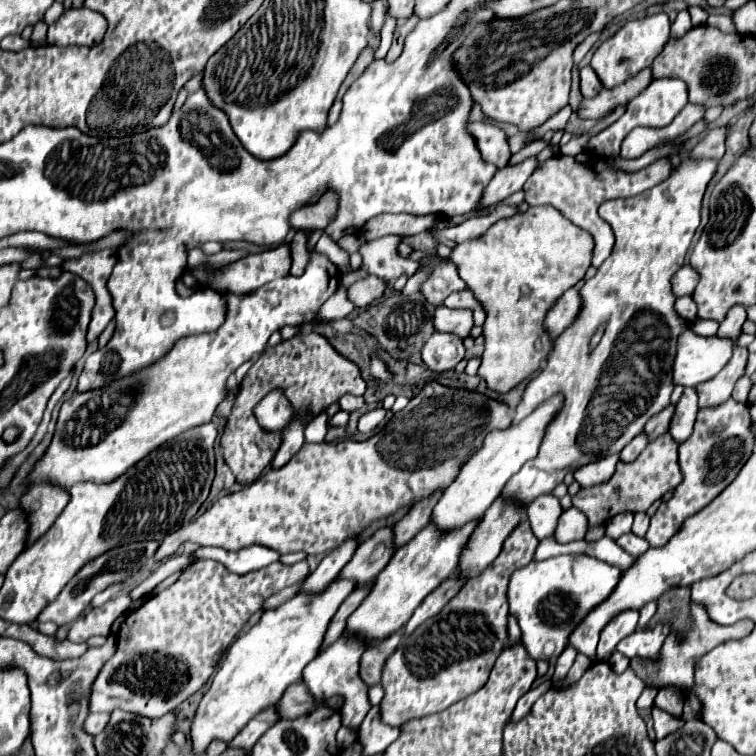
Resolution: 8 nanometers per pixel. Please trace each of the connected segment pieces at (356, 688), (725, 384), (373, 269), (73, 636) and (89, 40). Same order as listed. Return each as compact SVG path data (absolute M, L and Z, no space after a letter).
M346 633L332 643L330 647L326 647L324 651L320 651L316 655L316 659L312 663L306 665L304 669L304 683L310 691L310 695L316 698L316 701L326 701L334 695L342 695L344 704L340 710L342 725L345 727L359 727L366 717L366 713L370 711L370 701L366 697L368 687L362 683L362 679L358 677L358 663L360 663L360 655L364 651L364 643L358 639L348 639Z
M736 345L734 353L728 364L712 379L704 381L698 385L698 397L700 397L700 407L712 407L724 403L732 389L734 383L742 377L748 360L747 348Z
M386 235L380 239L366 241L360 245L358 253L362 257L362 265L370 275L384 277L388 285L392 285L402 273L412 275L418 269L418 261L402 259L396 255L396 247L402 242L399 235Z
M122 593L114 599L110 599L108 603L104 603L102 607L96 607L96 609L90 609L86 611L86 615L82 615L76 625L70 627L70 641L88 641L92 635L108 635L110 633L110 627L112 623L130 609L132 605L132 599L130 595Z
M80 7L64 11L56 23L48 27L50 45L96 45L106 33L102 13Z

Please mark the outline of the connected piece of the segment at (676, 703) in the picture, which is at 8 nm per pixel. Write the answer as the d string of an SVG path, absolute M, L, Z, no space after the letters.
M666 685L666 687L660 687L658 689L658 695L654 699L654 707L658 709L664 709L666 713L674 715L674 717L680 717L682 715L682 707L684 707L684 695L678 687L674 685Z

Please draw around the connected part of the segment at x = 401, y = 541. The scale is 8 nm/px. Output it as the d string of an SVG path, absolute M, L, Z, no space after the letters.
M434 493L432 497L416 503L396 525L394 525L394 549L400 549L402 545L406 545L418 531L422 531L428 525L428 517L436 505L436 501L440 499L440 493Z

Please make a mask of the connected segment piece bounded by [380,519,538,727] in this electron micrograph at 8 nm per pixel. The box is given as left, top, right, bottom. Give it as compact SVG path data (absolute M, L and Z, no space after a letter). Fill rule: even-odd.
M524 519L504 541L500 555L476 579L468 581L456 597L440 611L440 617L426 621L408 641L388 657L380 685L384 699L380 701L380 717L392 727L404 721L444 711L452 703L468 697L486 685L492 665L508 641L508 581L510 575L532 561L538 541Z

